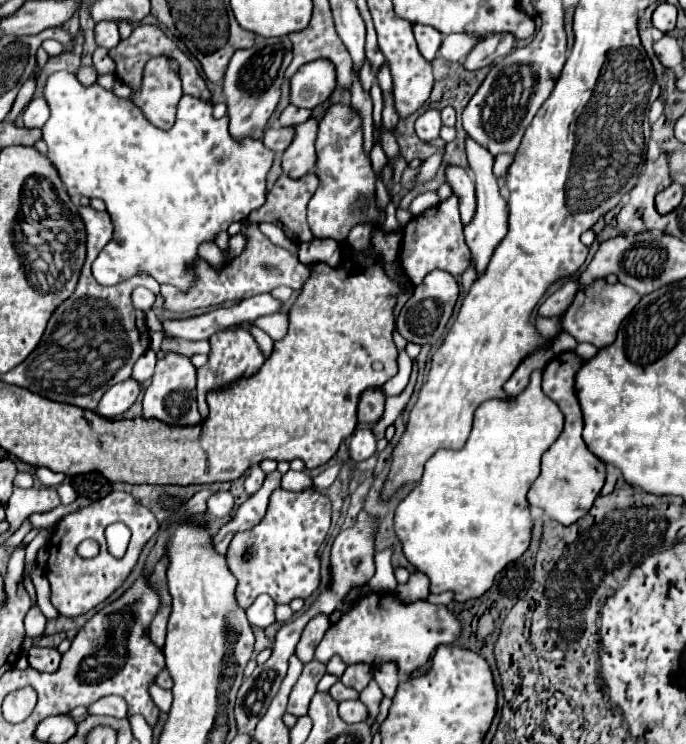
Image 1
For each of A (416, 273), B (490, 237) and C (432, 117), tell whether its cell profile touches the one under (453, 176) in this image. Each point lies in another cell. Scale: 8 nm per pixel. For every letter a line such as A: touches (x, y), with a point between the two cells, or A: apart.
A: touches (459, 209)
B: touches (475, 198)
C: apart

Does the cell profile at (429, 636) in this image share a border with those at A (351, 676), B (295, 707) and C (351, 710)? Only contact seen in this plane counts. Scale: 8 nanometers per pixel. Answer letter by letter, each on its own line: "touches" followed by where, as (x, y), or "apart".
A: touches (361, 662)
B: touches (320, 661)
C: apart

